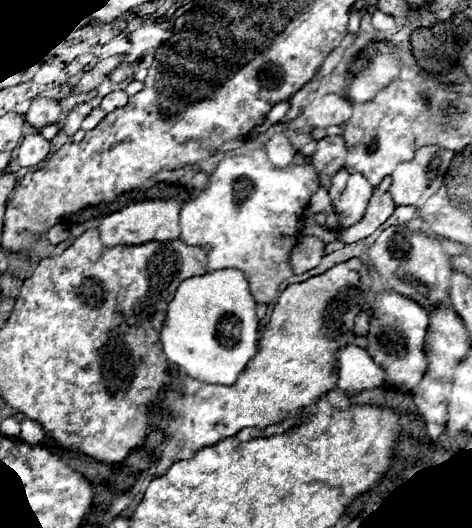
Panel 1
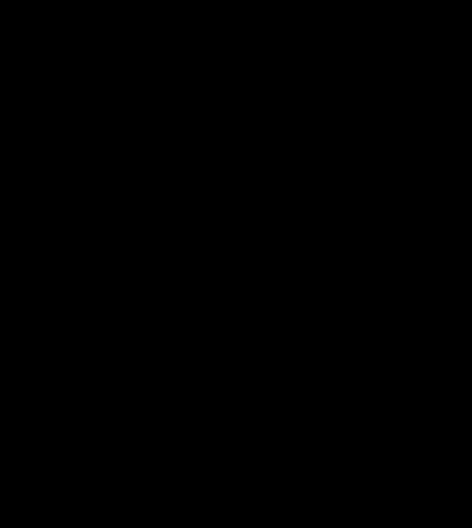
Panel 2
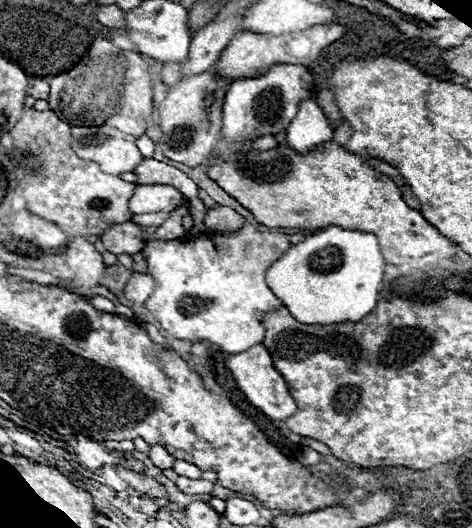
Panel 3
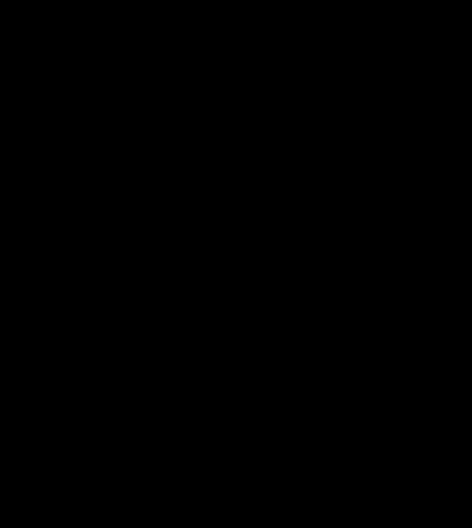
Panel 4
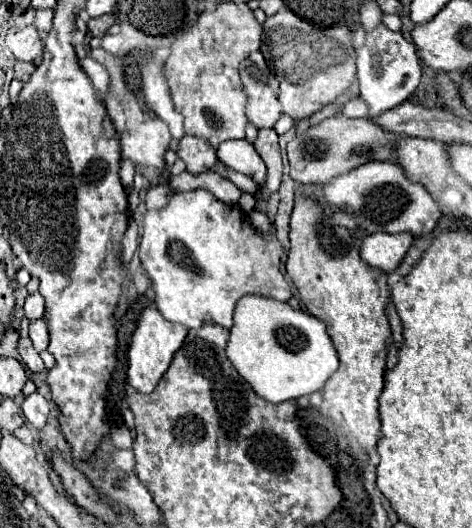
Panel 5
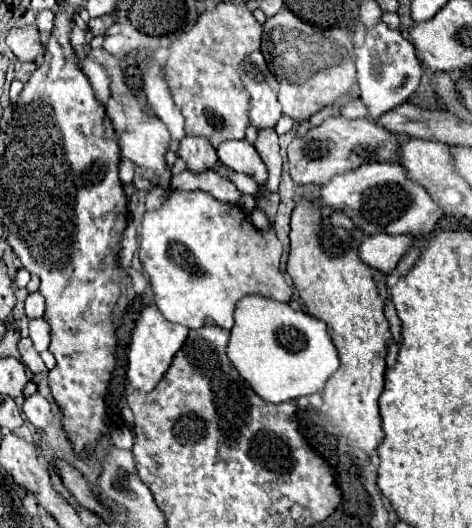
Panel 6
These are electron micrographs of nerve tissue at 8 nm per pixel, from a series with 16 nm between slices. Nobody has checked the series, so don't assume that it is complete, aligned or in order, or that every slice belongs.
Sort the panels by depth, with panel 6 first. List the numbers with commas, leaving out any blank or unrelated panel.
6, 5, 3, 1

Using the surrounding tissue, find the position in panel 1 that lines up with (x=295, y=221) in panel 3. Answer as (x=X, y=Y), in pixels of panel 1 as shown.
(x=276, y=319)

